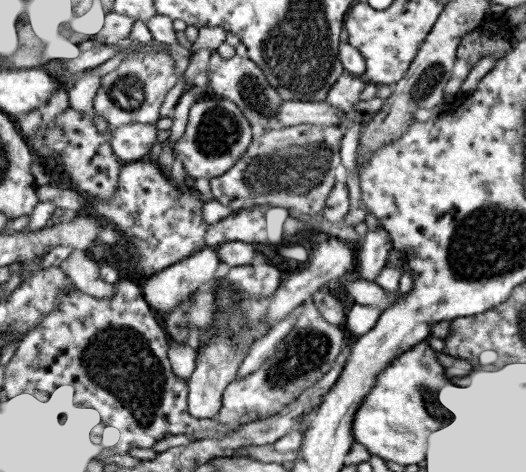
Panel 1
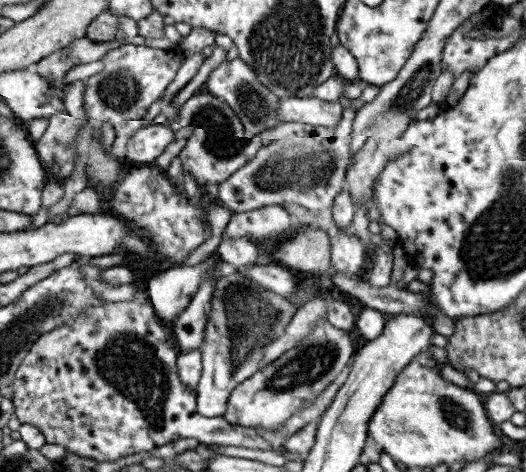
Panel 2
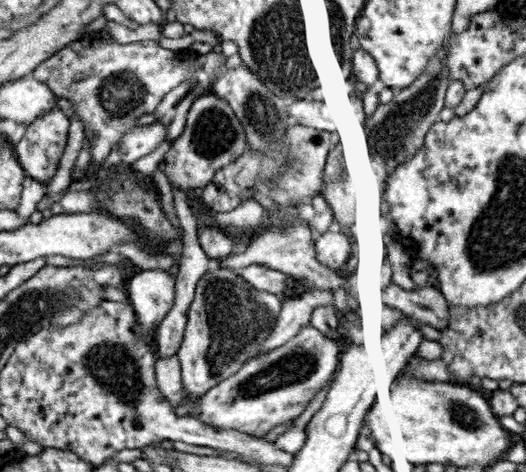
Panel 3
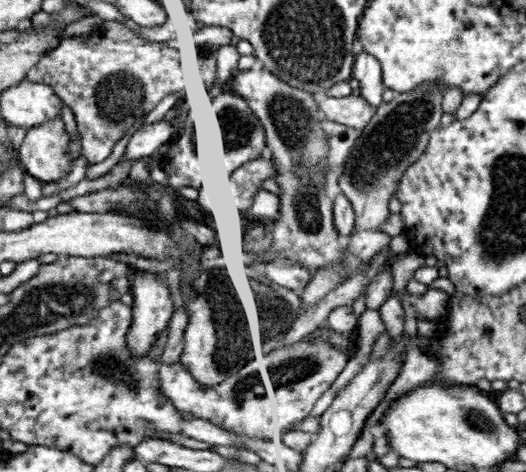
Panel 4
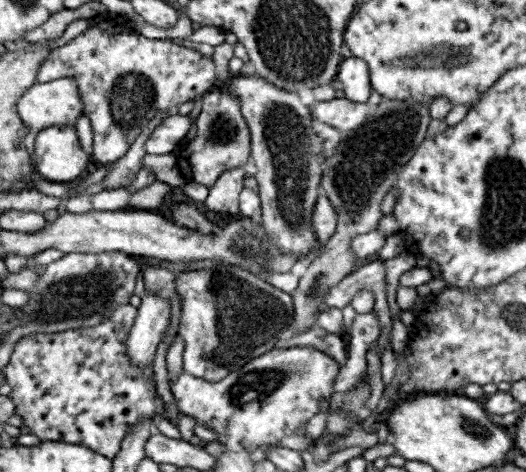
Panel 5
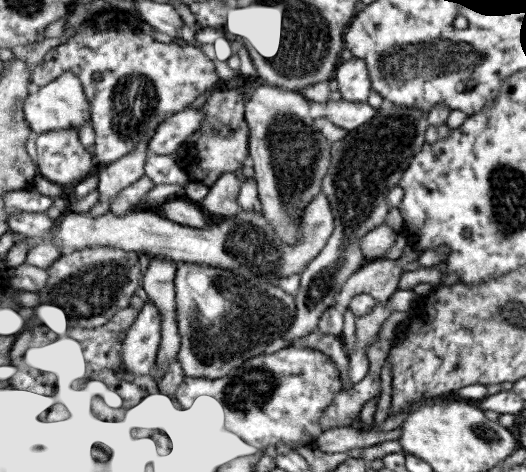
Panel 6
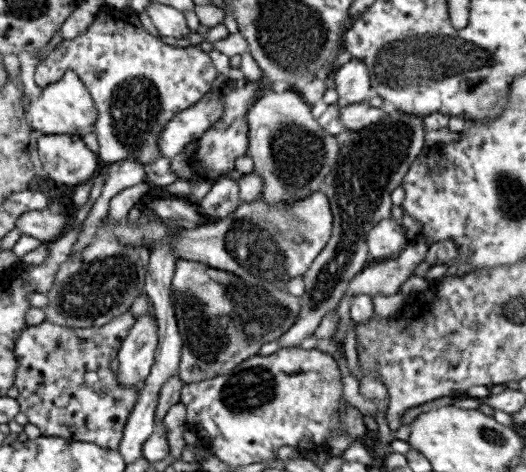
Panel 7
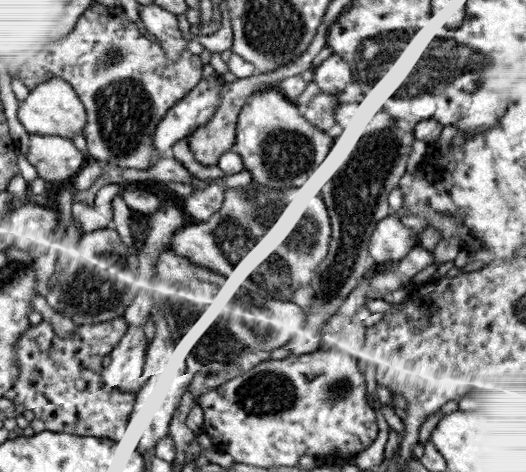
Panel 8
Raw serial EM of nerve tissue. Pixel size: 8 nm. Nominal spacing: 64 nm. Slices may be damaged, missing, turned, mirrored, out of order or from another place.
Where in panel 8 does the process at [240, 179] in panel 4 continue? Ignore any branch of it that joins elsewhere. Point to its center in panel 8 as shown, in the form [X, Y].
[203, 204]

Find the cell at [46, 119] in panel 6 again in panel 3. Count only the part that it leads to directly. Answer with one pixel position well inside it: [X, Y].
[23, 100]

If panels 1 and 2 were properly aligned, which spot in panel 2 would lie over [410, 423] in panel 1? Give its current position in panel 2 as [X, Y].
[419, 425]

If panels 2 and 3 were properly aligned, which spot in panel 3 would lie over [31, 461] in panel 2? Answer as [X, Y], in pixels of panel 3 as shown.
[16, 460]

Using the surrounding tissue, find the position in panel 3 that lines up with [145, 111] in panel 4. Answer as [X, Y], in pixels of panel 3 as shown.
[148, 110]

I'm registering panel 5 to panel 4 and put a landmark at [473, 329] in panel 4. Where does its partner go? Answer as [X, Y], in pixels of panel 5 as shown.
[459, 332]

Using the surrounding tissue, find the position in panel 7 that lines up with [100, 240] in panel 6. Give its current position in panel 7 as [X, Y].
[100, 240]

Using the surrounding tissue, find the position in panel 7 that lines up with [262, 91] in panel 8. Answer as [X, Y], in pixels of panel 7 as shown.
[278, 94]

